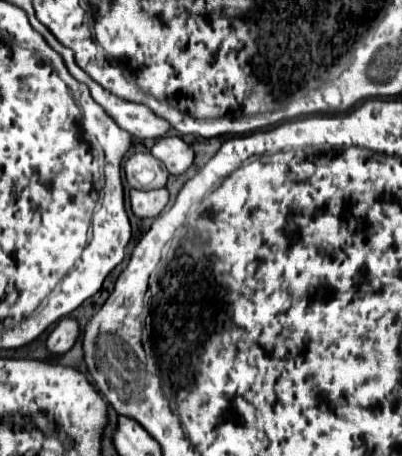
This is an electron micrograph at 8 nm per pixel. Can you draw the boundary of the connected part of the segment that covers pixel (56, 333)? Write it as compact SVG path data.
M75 317L61 319L59 325L51 331L51 335L47 339L47 349L53 351L53 353L59 353L59 355L67 353L75 345L79 331L81 329L79 329L79 323L77 323Z

